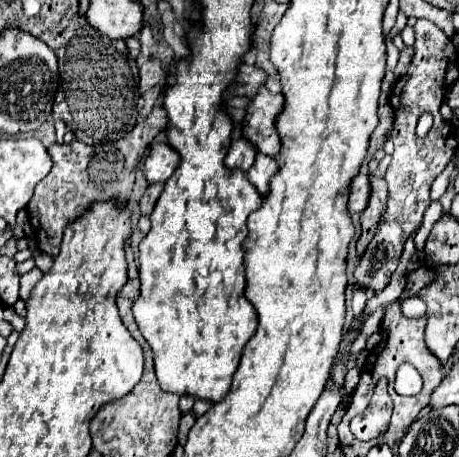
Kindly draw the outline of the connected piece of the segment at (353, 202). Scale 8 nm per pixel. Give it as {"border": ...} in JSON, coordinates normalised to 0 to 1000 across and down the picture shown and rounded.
{"border":[[[789,374],[763,396],[763,427],[758,427],[758,462],[763,466],[789,466],[802,444],[806,422],[806,396],[802,383]]]}

